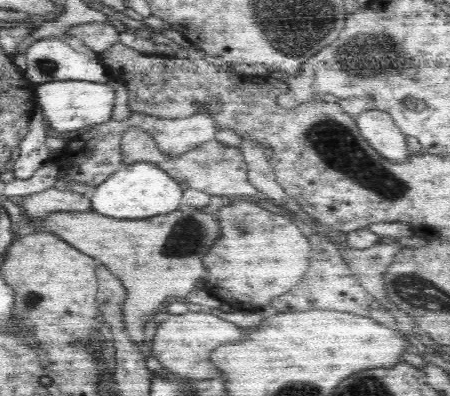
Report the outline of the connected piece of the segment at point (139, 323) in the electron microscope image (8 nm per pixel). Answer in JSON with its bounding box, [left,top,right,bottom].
[21,206,221,345]

